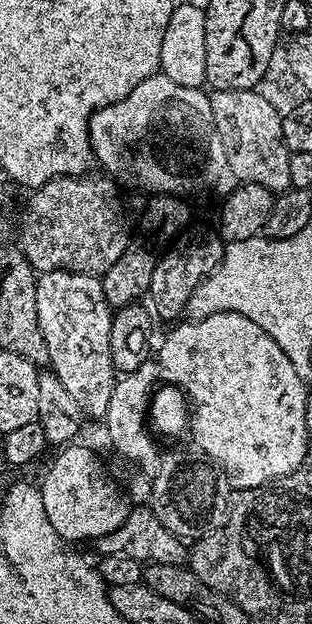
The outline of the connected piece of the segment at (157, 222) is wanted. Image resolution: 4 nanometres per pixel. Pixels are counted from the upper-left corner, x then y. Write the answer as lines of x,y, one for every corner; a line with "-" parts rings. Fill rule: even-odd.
154,193
147,199
150,200
147,201
143,211
141,208
134,234
130,237
130,244
124,249
124,253
120,253
116,265
109,267
106,274
101,276
104,297
112,309
139,302
149,292
152,285
152,273
156,269
156,265
171,244
179,238
177,235
185,229
186,222
190,219
190,207
186,204
189,202
185,198

